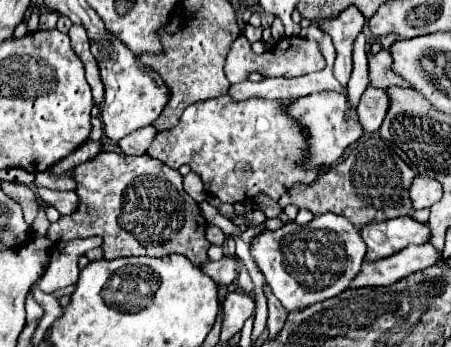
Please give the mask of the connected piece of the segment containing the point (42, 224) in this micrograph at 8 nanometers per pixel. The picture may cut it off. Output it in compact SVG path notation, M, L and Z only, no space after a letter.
M42 203L40 205L40 211L38 211L38 217L34 219L34 223L32 223L32 231L36 233L36 235L44 235L46 233L46 229L48 229L48 219L46 219L46 215L44 215L44 207L46 207L46 203Z

